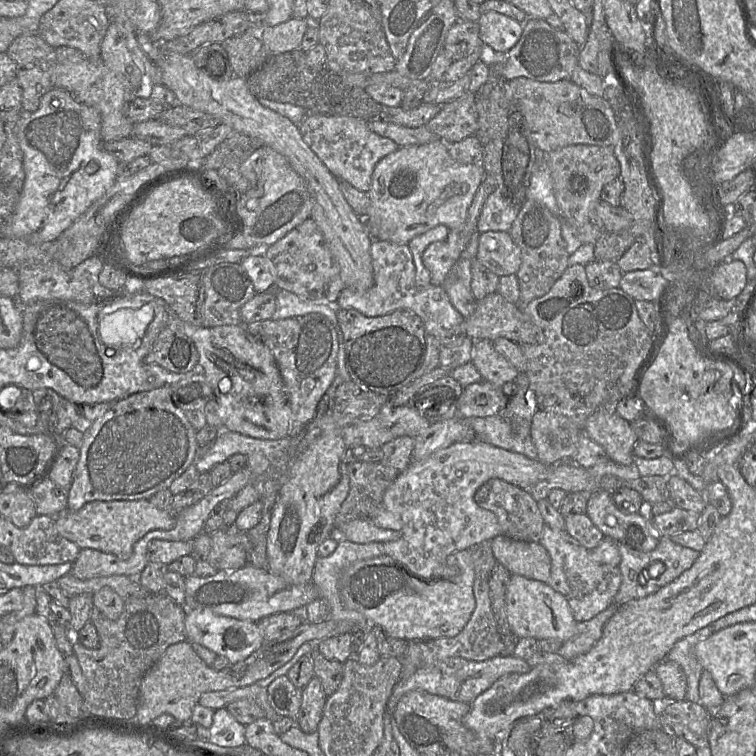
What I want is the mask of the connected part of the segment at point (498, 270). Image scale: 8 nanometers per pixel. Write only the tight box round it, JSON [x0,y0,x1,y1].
[476,231,521,276]

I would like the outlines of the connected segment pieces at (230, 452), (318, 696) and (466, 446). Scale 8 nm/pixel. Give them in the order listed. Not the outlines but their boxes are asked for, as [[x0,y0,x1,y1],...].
[[195,429,290,473],[295,676,326,733],[371,441,548,580]]

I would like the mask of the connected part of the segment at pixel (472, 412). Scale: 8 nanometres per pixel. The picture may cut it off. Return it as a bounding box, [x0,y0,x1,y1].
[457,380,508,418]

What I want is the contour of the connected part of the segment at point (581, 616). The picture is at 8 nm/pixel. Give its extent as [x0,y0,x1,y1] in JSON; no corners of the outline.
[540,523,622,622]

